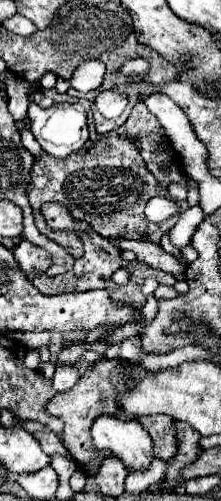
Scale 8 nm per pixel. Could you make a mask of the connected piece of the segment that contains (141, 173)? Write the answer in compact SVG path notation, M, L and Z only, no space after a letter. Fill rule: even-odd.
M106 137L100 141L86 141L80 151L74 151L66 159L56 159L42 153L32 169L32 181L28 185L28 199L36 217L40 231L48 231L40 209L44 203L56 201L66 205L76 221L86 221L102 237L122 237L122 239L148 239L160 243L162 235L172 229L172 225L154 225L146 219L144 207L156 197L168 197L168 191L160 187L156 177L148 171L136 139L130 137Z

